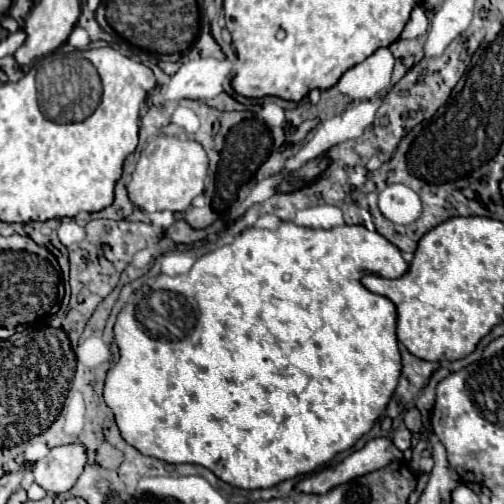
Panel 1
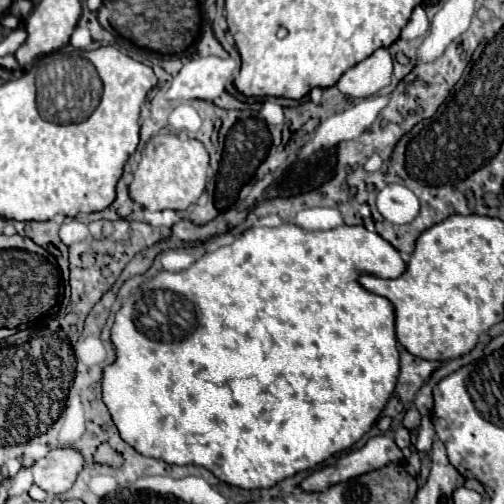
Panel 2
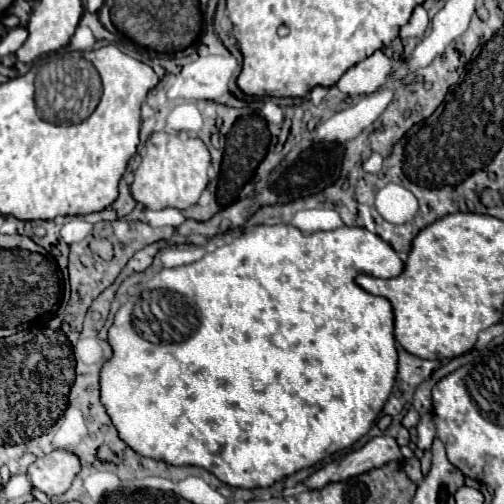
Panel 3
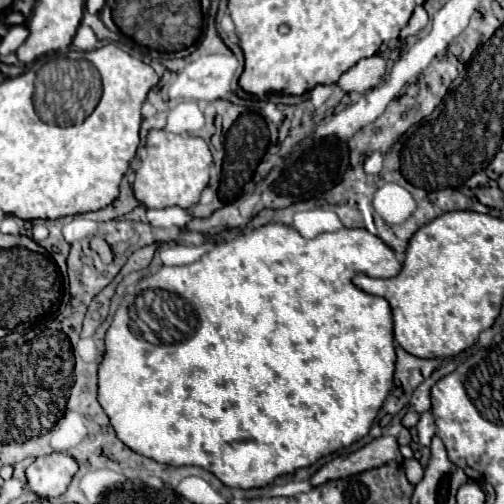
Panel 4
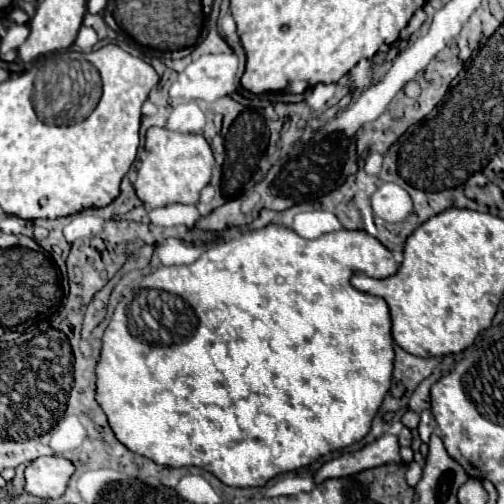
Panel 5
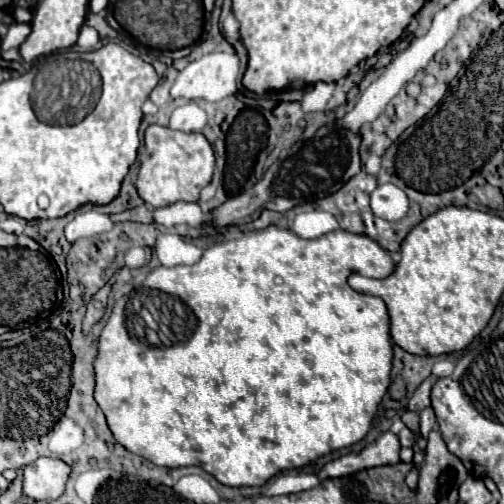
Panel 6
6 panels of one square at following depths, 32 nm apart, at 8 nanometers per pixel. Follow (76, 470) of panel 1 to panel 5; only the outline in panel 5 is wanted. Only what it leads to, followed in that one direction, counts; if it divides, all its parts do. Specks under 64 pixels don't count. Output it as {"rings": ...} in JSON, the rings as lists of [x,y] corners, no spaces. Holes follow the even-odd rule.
{"rings":[[[40,456],[24,470],[26,476],[24,490],[26,494],[36,496],[44,502],[56,500],[64,494],[72,474],[74,474],[74,466],[70,460],[62,456]]]}

